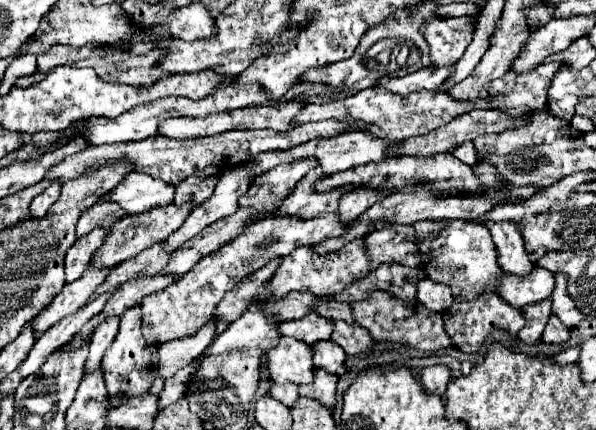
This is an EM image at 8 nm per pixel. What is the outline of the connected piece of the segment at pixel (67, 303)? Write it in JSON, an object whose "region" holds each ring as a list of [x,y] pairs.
{"region":[[[89,264],[89,268],[83,272],[83,278],[75,280],[73,284],[65,284],[65,288],[53,298],[53,302],[45,308],[45,312],[39,312],[33,318],[31,328],[33,328],[35,340],[41,338],[61,318],[65,318],[65,316],[77,312],[81,306],[85,306],[89,296],[93,294],[93,288],[103,284],[103,280],[109,272],[111,270],[107,270],[107,268],[99,270],[99,268],[93,268],[93,264]]]}

